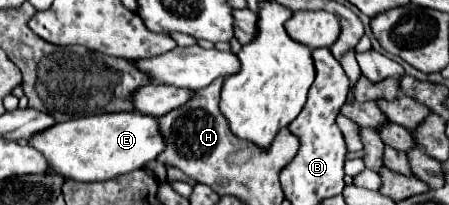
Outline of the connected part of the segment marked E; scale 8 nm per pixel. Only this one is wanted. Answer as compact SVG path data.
M113 112L73 118L37 134L29 144L47 158L51 172L83 182L103 182L129 174L137 168L145 168L165 150L165 138L161 136L157 118L141 112Z

